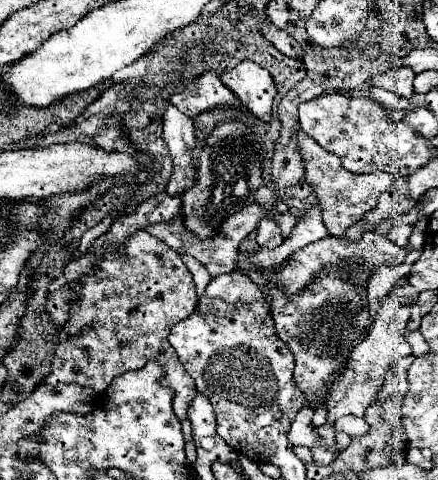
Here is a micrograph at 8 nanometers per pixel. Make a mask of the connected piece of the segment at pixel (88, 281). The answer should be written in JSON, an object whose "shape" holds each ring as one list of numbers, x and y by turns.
{"shape":[[145,231,129,235,123,251,103,251,101,257,91,273,75,281,77,297,69,301,69,319,59,333,51,373,45,375,43,383,79,383,103,393,113,377,129,369,141,369,147,361,157,361,165,373,161,385,175,391,175,415,185,419,195,383,185,373,167,337,171,327,193,315,197,305,189,269,177,251]]}

